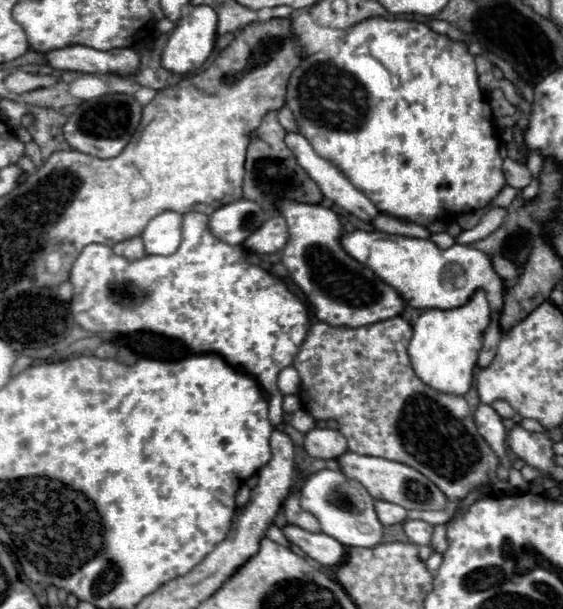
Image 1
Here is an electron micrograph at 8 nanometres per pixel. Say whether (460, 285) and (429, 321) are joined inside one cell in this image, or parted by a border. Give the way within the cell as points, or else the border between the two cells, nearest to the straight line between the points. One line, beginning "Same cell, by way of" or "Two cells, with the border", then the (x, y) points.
Two cells, with the border (424, 310), (453, 310), (454, 308), (460, 308), (460, 306), (467, 304), (476, 295), (478, 290), (483, 290), (488, 304), (491, 306), (491, 311)

